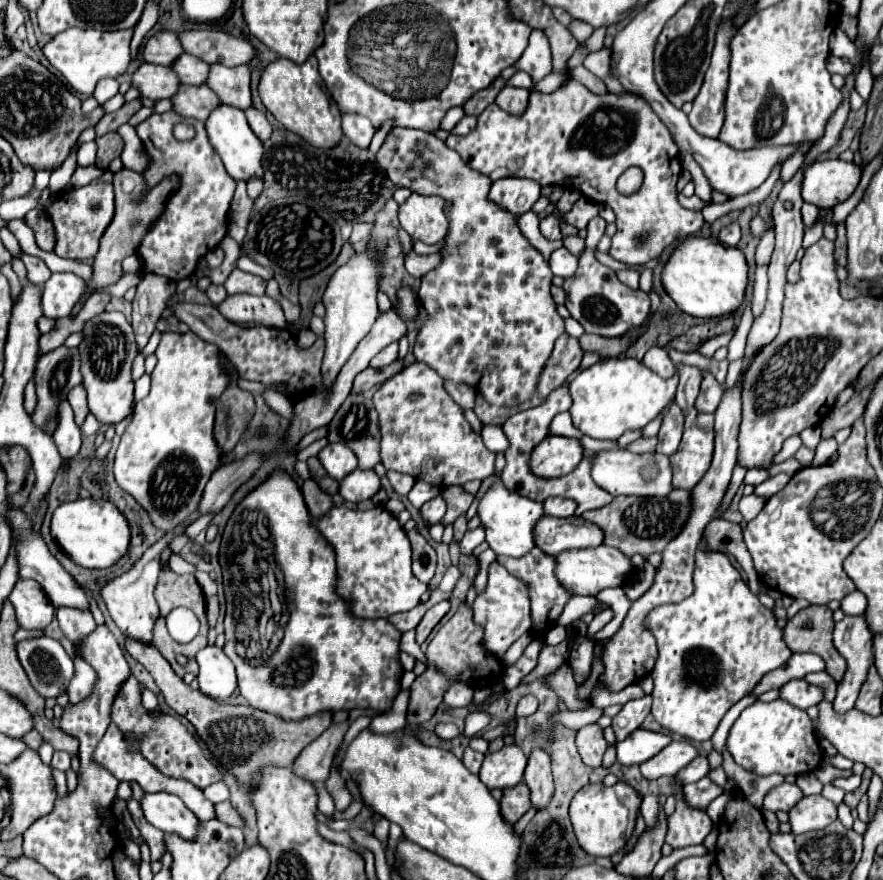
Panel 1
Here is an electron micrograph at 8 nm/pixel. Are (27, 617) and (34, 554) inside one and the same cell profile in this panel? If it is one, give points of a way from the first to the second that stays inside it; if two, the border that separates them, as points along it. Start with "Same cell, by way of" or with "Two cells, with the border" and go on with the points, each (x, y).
Two cells, with the border (19, 578), (34, 579), (34, 581), (37, 581), (40, 584), (41, 590), (46, 594), (46, 597), (48, 597), (49, 602), (52, 603), (56, 611)

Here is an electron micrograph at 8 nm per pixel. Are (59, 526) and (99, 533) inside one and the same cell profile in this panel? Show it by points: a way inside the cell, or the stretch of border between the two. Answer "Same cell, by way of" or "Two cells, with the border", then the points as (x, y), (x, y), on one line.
Same cell, by way of (96, 533)

